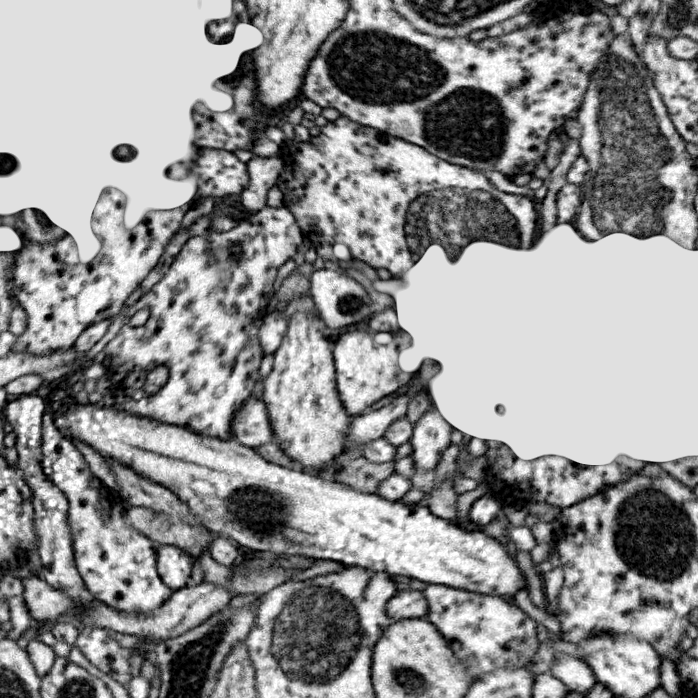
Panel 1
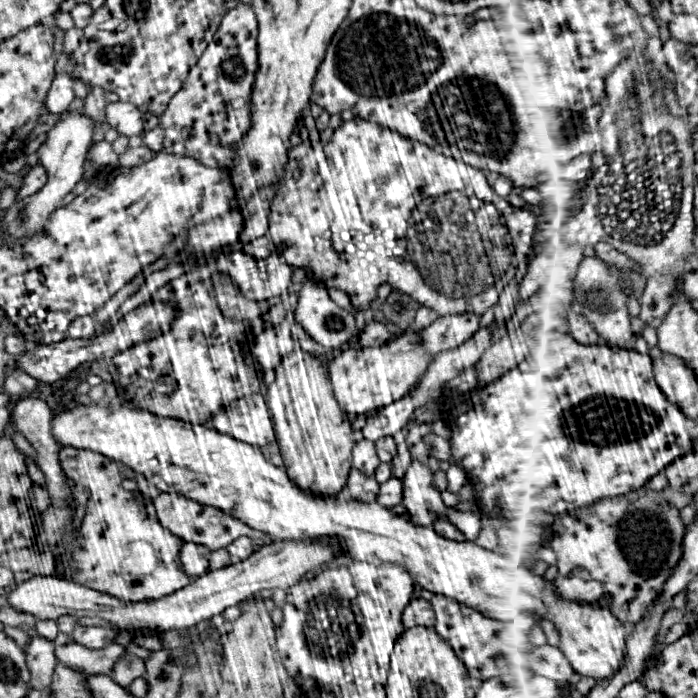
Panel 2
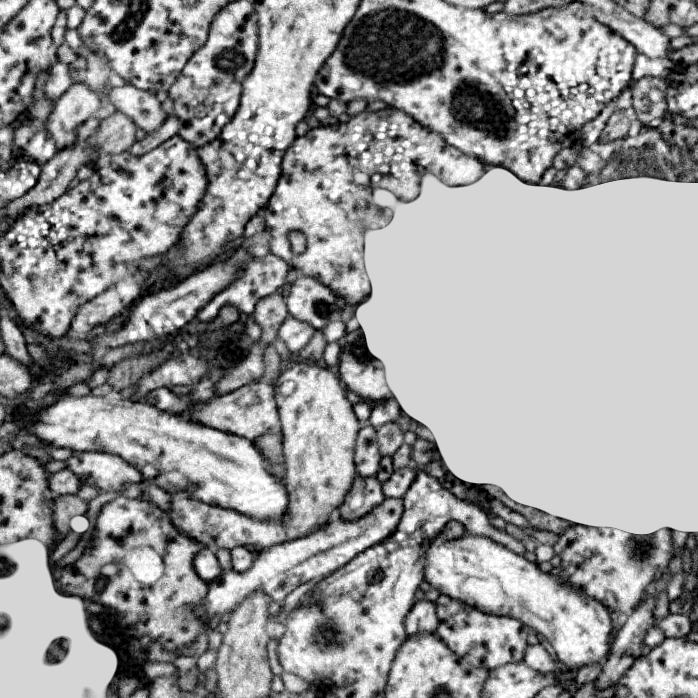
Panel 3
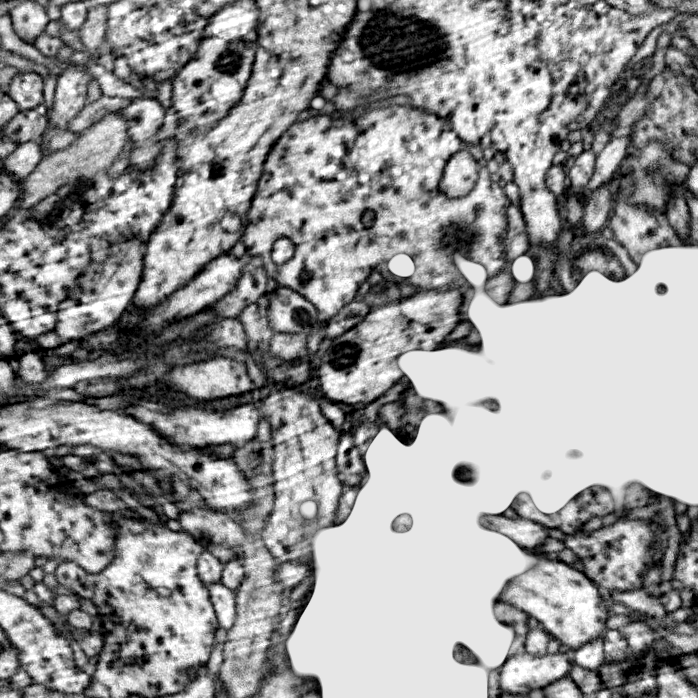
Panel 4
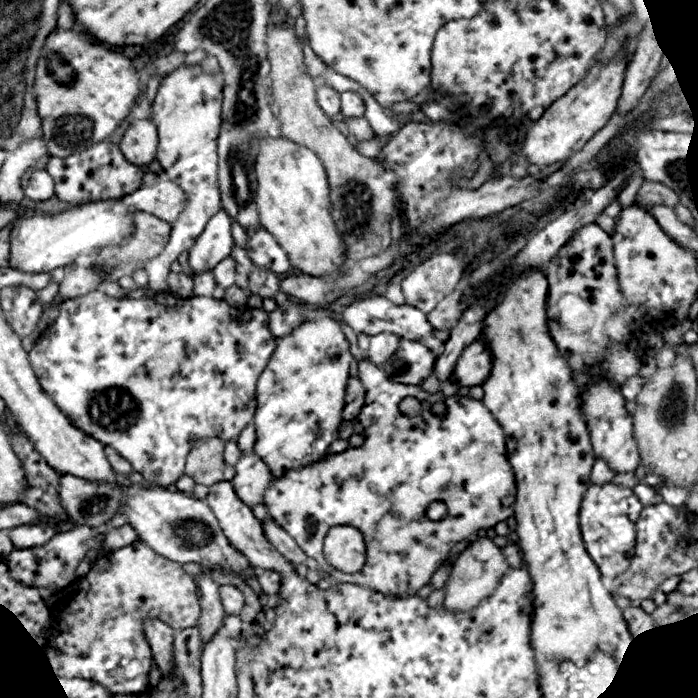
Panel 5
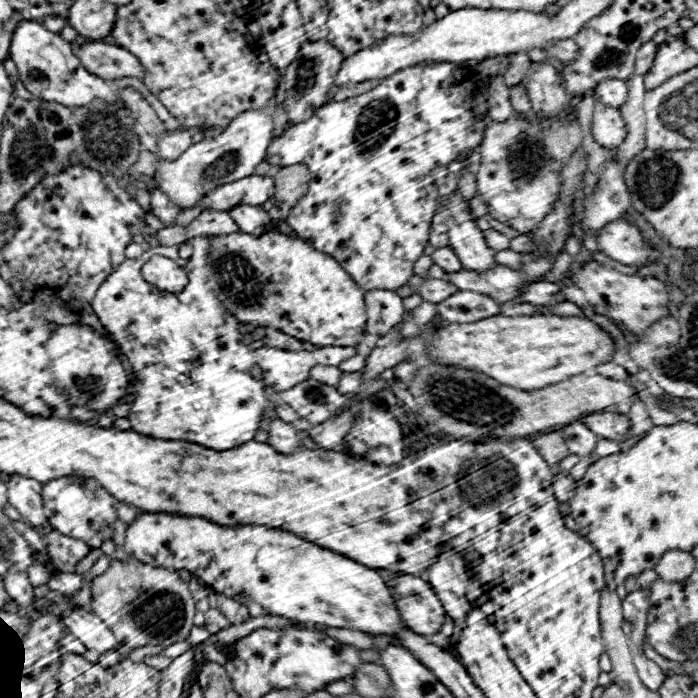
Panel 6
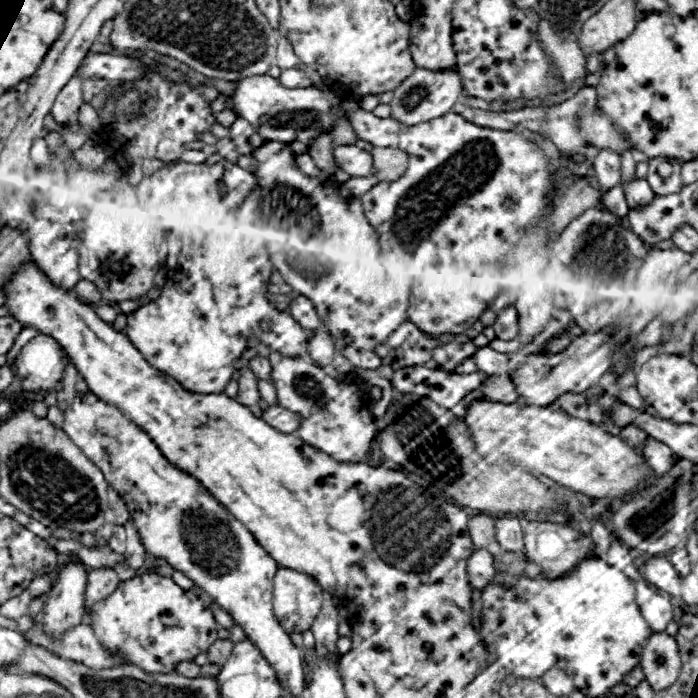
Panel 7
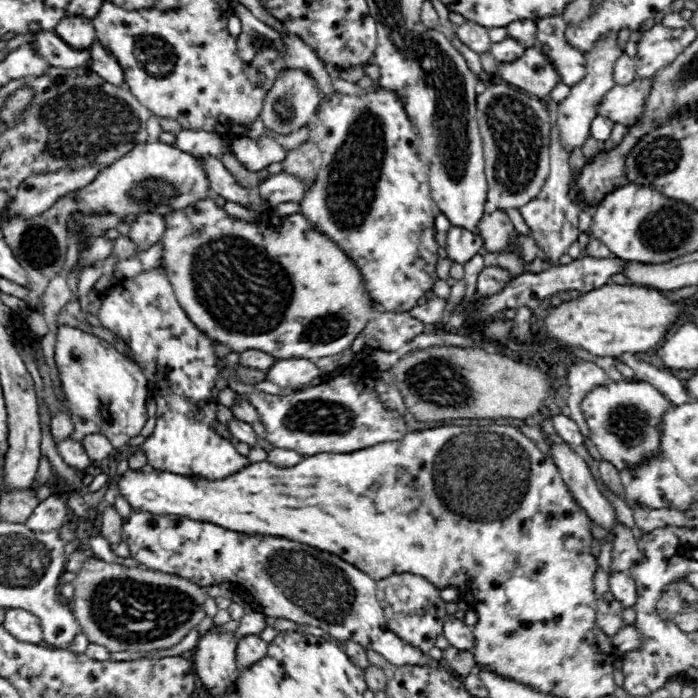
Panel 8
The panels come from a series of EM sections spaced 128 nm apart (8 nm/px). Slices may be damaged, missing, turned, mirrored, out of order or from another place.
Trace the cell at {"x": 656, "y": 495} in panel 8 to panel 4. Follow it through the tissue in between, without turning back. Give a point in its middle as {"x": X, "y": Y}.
{"x": 158, "y": 572}

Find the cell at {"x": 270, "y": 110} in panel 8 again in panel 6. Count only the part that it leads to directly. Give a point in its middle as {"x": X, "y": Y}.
{"x": 308, "y": 80}

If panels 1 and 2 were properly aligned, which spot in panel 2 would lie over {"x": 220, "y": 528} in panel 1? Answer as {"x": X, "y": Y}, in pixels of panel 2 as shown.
{"x": 236, "y": 520}

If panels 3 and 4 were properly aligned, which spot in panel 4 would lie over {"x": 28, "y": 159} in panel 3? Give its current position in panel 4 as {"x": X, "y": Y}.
{"x": 12, "y": 171}

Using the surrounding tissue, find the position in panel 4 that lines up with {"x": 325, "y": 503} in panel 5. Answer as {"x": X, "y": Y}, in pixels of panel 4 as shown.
{"x": 447, "y": 234}

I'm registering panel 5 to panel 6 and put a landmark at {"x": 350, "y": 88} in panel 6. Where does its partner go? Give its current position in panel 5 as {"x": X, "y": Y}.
{"x": 99, "y": 452}

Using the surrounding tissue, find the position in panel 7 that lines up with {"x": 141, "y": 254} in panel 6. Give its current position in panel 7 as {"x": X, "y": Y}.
{"x": 208, "y": 158}

